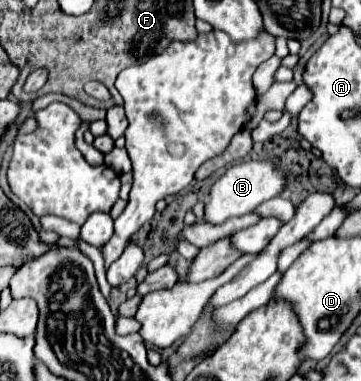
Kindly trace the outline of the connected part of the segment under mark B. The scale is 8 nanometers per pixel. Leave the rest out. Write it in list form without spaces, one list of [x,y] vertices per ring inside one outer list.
[[[247,161],[247,163],[237,163],[225,171],[223,177],[219,177],[209,193],[209,203],[205,205],[203,221],[205,223],[225,223],[231,217],[245,215],[249,211],[255,211],[263,201],[277,197],[285,187],[285,177],[279,169],[275,169],[269,161]]]

